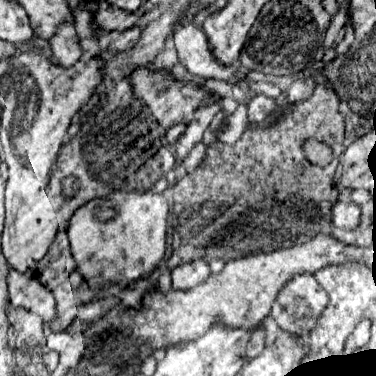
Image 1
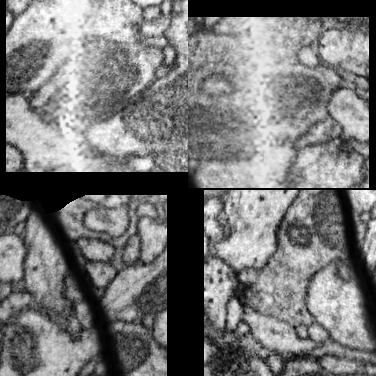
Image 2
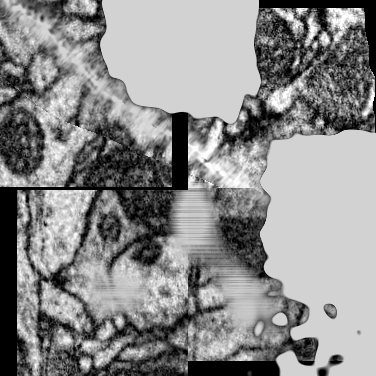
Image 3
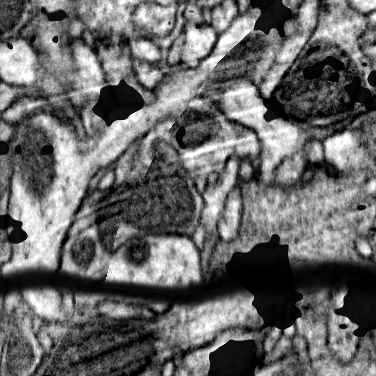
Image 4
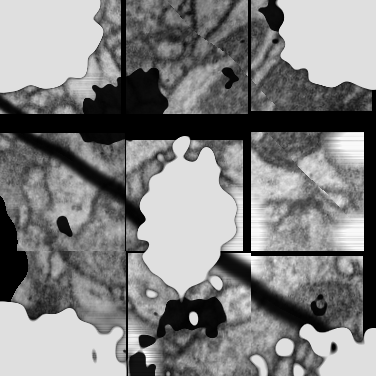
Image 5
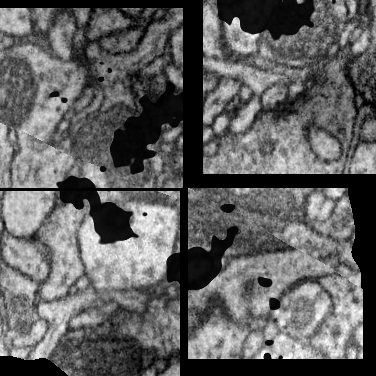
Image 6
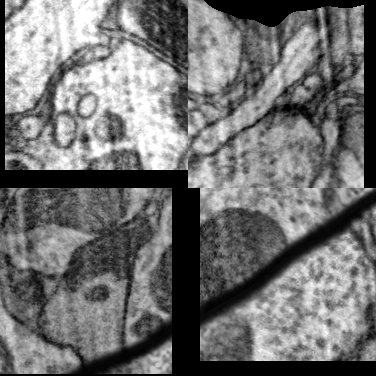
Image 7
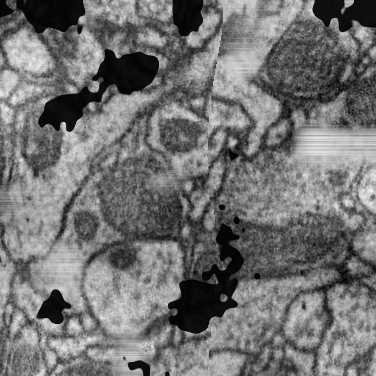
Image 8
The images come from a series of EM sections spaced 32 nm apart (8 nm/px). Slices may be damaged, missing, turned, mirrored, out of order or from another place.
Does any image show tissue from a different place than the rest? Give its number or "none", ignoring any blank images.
7

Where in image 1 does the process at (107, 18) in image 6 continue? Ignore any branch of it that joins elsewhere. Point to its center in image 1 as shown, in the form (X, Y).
(109, 18)

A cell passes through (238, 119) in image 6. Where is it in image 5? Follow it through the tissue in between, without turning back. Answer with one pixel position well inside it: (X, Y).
(265, 184)

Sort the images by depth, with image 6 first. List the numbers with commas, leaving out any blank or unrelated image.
6, 1, 3, 8, 4, 2, 5

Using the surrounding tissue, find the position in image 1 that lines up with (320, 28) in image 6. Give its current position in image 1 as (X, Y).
(301, 35)

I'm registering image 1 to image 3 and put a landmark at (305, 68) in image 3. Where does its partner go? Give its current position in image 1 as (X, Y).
(329, 59)

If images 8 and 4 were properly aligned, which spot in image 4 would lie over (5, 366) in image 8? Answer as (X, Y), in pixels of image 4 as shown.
(0, 356)

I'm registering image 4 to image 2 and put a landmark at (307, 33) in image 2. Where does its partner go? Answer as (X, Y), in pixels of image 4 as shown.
(363, 217)

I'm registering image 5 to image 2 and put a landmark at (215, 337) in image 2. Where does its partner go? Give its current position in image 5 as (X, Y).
(36, 292)

